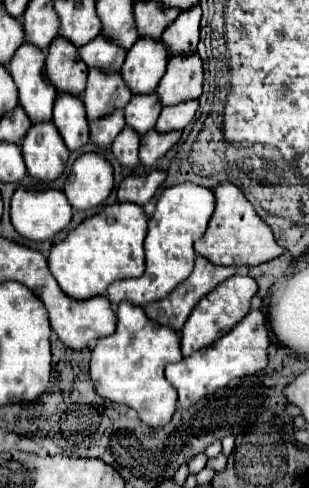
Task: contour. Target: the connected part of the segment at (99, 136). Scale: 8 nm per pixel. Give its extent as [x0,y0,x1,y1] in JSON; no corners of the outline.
[91,111,125,149]

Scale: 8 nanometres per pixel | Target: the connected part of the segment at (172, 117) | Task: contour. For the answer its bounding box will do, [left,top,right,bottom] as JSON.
[155,101,199,133]

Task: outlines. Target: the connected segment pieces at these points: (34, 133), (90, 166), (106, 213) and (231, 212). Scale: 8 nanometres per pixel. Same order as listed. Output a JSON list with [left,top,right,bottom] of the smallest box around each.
[[21,123,69,183],[65,155,113,211],[49,203,147,301],[195,183,283,267]]

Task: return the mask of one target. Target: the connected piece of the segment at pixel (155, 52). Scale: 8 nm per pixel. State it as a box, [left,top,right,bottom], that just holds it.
[121,39,169,95]

